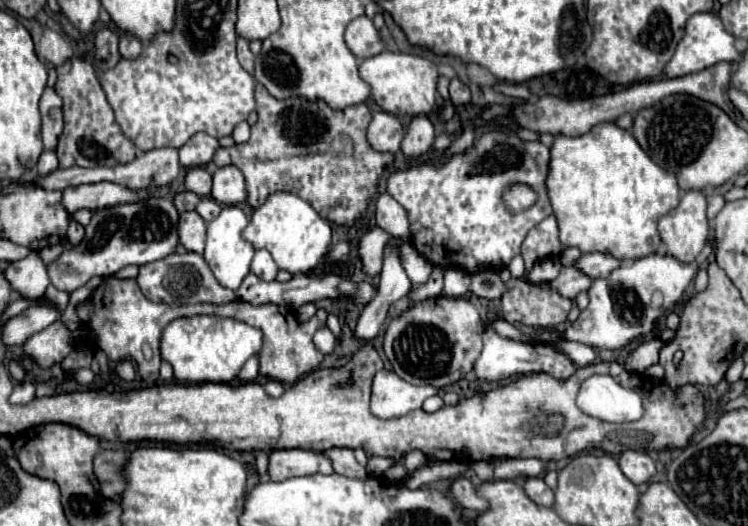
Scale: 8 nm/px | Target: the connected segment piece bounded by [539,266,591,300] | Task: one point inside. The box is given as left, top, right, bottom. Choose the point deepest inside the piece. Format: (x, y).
(570, 282)

